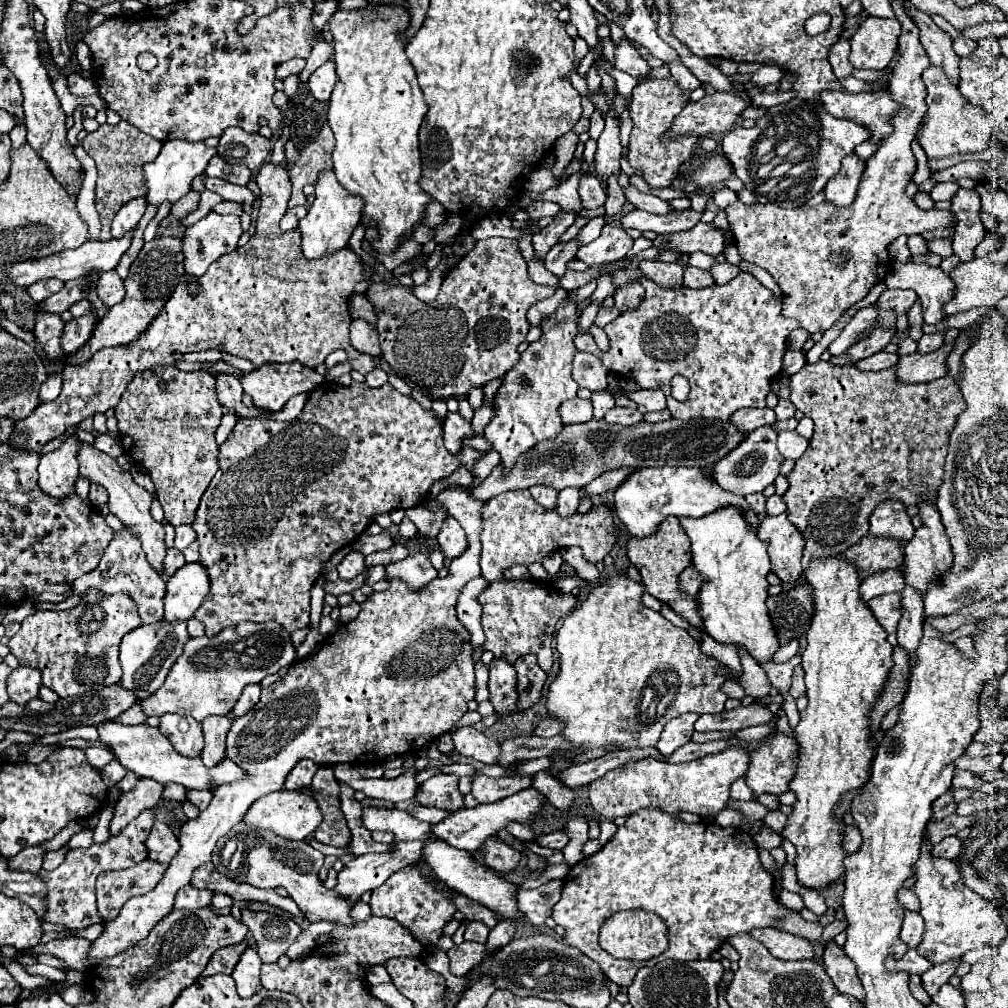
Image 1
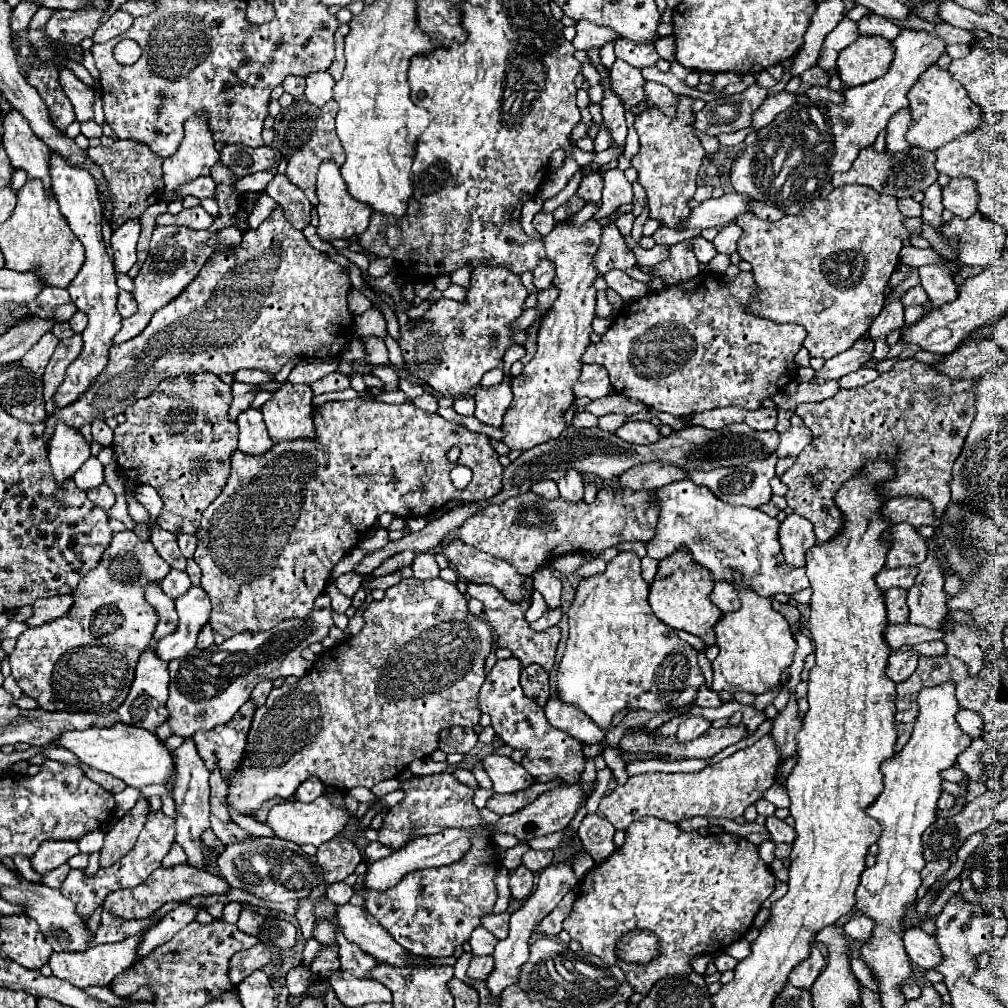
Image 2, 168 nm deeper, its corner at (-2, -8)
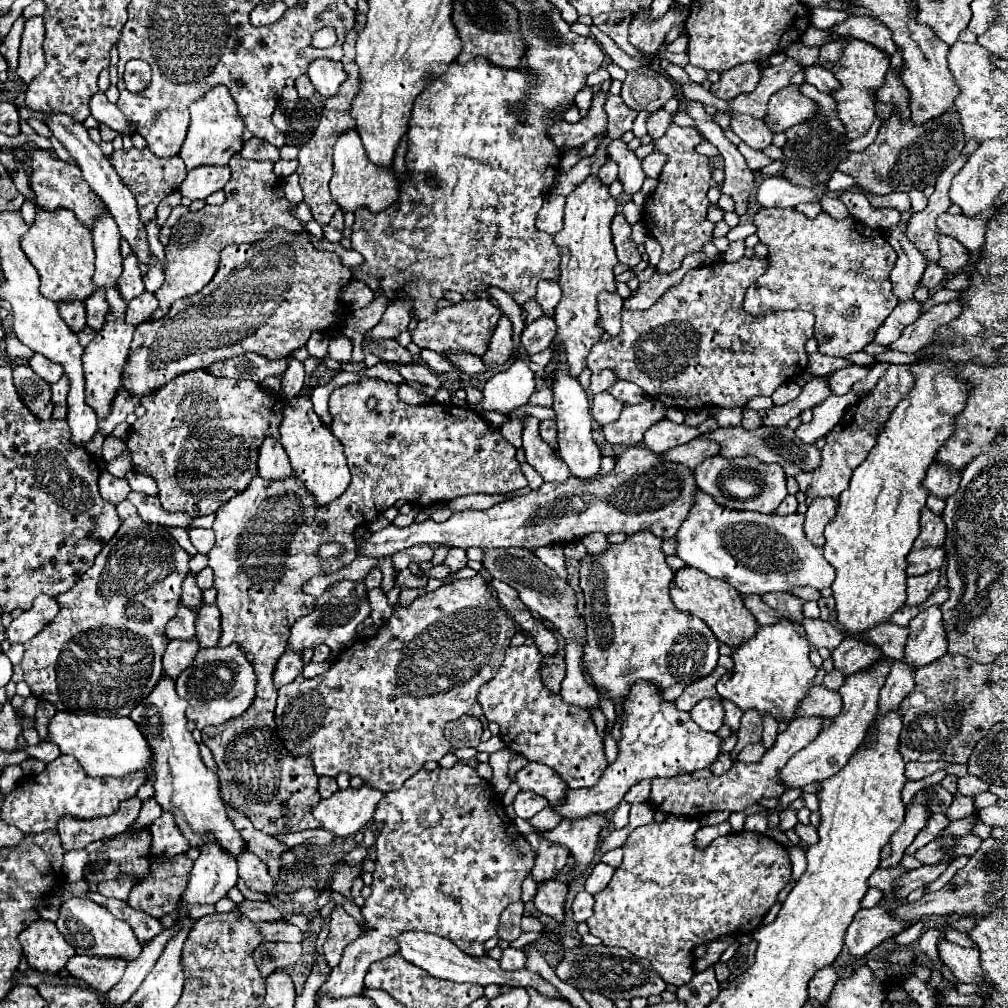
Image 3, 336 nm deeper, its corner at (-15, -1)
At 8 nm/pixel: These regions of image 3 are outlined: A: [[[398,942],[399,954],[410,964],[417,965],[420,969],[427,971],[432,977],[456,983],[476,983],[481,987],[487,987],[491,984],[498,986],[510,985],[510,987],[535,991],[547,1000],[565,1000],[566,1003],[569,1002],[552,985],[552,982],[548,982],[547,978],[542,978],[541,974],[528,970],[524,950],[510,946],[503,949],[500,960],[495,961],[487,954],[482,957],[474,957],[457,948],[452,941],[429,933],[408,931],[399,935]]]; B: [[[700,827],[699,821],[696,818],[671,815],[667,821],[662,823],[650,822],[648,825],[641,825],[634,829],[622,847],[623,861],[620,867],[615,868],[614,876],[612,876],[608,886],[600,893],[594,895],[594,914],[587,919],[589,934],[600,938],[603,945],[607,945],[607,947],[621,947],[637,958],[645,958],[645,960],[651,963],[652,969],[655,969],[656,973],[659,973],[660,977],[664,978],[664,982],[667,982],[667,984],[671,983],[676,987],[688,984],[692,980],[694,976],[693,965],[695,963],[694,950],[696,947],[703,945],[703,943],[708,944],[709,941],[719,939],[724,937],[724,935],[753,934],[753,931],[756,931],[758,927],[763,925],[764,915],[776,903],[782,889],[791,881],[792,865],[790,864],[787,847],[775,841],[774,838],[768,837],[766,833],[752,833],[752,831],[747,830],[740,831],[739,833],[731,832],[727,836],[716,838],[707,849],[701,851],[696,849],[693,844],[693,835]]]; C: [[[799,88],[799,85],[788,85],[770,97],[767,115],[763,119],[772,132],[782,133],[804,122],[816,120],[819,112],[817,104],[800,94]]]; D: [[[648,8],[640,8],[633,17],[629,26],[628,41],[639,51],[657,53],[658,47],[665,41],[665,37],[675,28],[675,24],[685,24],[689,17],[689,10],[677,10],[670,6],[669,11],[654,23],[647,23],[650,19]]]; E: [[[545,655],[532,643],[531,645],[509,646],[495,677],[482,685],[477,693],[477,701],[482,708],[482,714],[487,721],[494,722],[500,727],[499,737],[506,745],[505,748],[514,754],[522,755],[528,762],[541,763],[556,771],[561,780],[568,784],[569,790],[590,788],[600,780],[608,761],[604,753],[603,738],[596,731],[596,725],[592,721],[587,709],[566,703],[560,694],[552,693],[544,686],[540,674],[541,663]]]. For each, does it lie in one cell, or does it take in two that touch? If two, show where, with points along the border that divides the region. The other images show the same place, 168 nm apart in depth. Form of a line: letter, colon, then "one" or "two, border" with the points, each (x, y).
A: two, border (499, 961), (499, 965), (507, 970), (526, 968)
B: one
C: one
D: one
E: one

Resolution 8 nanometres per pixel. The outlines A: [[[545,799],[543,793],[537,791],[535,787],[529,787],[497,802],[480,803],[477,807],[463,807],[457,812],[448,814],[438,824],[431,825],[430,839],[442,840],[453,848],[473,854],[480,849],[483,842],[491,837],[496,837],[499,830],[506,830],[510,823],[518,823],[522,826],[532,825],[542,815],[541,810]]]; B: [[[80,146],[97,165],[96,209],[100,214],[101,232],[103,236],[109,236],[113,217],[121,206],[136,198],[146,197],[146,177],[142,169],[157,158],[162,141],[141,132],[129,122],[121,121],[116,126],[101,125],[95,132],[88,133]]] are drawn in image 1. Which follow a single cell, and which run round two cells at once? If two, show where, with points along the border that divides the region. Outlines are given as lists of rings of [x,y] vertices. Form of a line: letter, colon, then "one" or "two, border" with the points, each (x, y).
A: one
B: one

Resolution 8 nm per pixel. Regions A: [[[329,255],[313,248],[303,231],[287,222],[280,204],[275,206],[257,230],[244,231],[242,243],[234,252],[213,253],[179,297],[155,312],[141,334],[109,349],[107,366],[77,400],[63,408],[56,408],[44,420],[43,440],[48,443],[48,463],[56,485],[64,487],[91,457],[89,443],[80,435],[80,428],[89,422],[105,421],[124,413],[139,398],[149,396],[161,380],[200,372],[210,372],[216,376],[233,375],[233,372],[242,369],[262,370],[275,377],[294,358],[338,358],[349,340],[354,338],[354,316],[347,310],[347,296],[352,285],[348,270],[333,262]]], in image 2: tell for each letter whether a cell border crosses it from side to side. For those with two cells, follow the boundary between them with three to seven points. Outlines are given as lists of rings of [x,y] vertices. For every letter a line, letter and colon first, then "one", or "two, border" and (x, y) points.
A: two, border (78, 431), (63, 422), (59, 422), (54, 427), (49, 443)

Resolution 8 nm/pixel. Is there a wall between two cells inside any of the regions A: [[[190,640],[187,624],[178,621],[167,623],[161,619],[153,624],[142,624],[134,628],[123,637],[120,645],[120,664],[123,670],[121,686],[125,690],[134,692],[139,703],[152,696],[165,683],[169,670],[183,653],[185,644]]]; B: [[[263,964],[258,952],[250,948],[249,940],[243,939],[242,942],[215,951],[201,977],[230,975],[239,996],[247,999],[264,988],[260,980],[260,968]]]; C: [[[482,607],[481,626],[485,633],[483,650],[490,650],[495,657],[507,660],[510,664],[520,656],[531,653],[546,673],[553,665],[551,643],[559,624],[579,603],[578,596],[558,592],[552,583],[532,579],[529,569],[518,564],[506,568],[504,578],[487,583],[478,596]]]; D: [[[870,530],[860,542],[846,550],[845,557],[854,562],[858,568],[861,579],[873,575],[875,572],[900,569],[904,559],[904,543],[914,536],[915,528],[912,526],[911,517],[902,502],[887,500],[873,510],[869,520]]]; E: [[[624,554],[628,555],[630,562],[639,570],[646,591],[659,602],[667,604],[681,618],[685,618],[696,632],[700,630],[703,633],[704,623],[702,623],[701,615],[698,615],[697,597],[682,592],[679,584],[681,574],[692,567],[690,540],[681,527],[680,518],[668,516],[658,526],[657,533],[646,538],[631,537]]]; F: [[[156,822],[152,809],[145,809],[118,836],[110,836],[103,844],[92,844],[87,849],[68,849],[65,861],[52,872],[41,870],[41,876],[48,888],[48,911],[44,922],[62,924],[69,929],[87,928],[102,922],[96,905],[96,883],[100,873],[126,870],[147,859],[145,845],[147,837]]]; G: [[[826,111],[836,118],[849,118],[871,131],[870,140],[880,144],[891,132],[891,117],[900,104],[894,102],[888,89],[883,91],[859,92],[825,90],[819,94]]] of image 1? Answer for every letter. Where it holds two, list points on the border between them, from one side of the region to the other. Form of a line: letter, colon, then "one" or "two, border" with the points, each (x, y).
A: one
B: two, border (249, 948), (240, 956), (232, 972), (229, 974)
C: two, border (503, 578), (510, 580), (531, 578)
D: two, border (868, 535), (895, 538), (903, 543)
E: one
F: one
G: one

